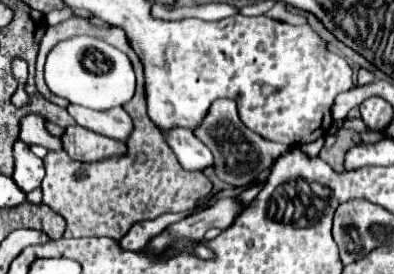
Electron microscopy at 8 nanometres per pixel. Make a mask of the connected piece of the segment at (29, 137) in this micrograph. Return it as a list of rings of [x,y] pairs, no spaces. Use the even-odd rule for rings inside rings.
[[[81,17],[63,21],[57,27],[49,27],[45,37],[41,39],[41,45],[39,45],[39,63],[37,63],[37,73],[35,73],[37,91],[45,99],[49,99],[51,103],[68,107],[69,101],[67,99],[57,97],[47,89],[47,85],[43,81],[43,63],[45,63],[47,53],[59,41],[75,37],[75,35],[99,37],[99,39],[111,43],[113,47],[121,49],[123,53],[127,53],[127,57],[131,59],[133,69],[137,73],[137,91],[135,91],[135,97],[127,105],[123,105],[123,109],[133,119],[135,129],[127,141],[127,155],[125,157],[113,157],[111,161],[99,161],[95,165],[81,165],[79,161],[73,161],[71,157],[67,157],[65,151],[60,149],[62,148],[61,139],[57,137],[63,135],[64,129],[50,122],[45,123],[38,115],[26,115],[21,120],[20,139],[28,146],[39,145],[47,150],[53,150],[49,151],[49,155],[43,159],[45,171],[47,171],[43,185],[41,185],[43,195],[41,189],[36,188],[27,194],[27,201],[40,204],[43,197],[45,205],[49,205],[55,213],[63,215],[67,221],[67,229],[65,229],[63,237],[67,237],[67,239],[71,239],[71,237],[73,239],[81,239],[81,237],[115,237],[115,239],[121,239],[129,231],[129,227],[137,221],[155,219],[163,213],[181,213],[181,211],[193,209],[199,201],[203,201],[211,193],[211,181],[201,171],[185,171],[179,165],[171,147],[165,145],[165,139],[163,139],[161,131],[157,129],[157,125],[153,121],[149,121],[147,101],[145,101],[143,63],[137,57],[137,53],[131,49],[131,45],[127,43],[123,29],[119,29],[119,27],[99,29]]]

